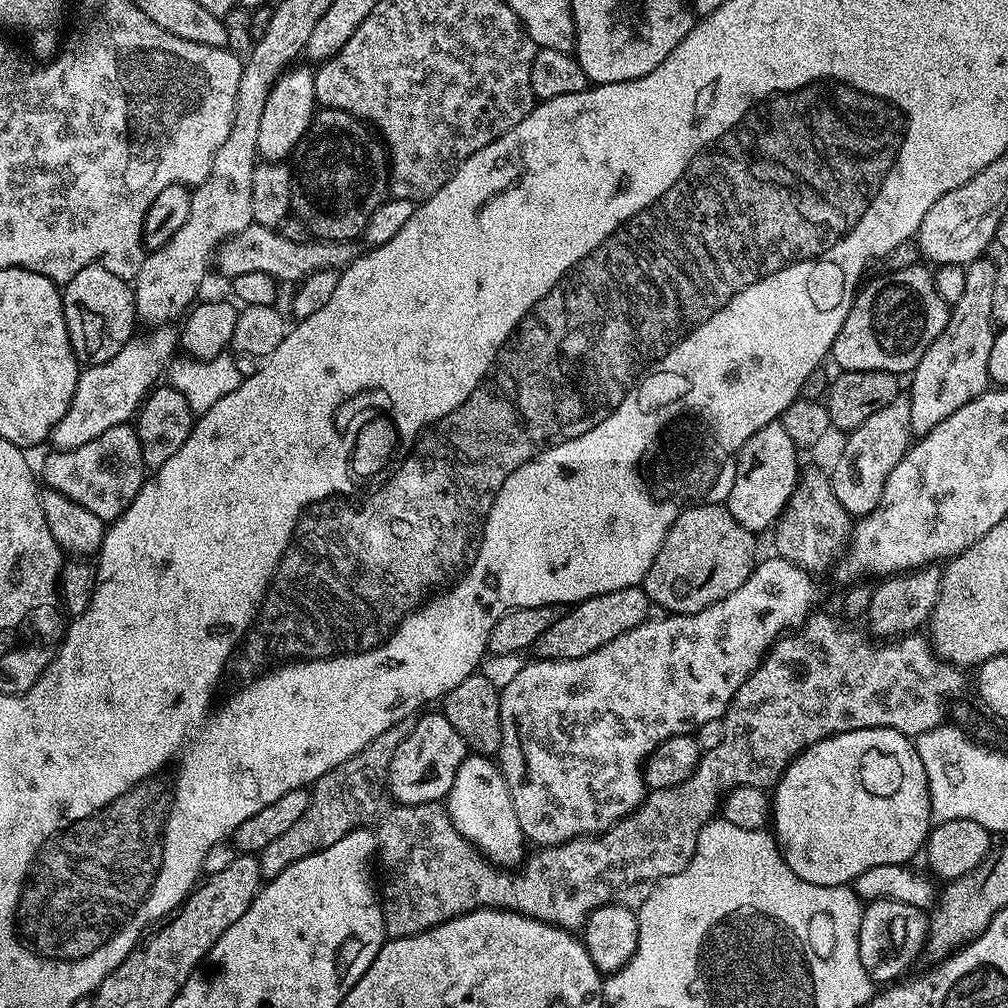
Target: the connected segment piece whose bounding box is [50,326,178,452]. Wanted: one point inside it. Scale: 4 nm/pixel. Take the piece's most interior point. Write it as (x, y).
(106, 395)

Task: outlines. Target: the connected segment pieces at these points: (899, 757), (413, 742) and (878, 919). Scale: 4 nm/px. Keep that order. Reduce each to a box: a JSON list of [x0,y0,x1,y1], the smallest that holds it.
[[770,728,934,888],[388,711,469,804],[858,900,929,986]]

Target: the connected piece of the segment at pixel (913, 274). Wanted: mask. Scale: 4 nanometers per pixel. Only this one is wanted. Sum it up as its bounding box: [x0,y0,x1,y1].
[830,263,950,373]

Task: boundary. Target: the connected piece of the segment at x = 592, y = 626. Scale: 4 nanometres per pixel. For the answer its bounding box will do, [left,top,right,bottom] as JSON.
[534,587,650,660]

